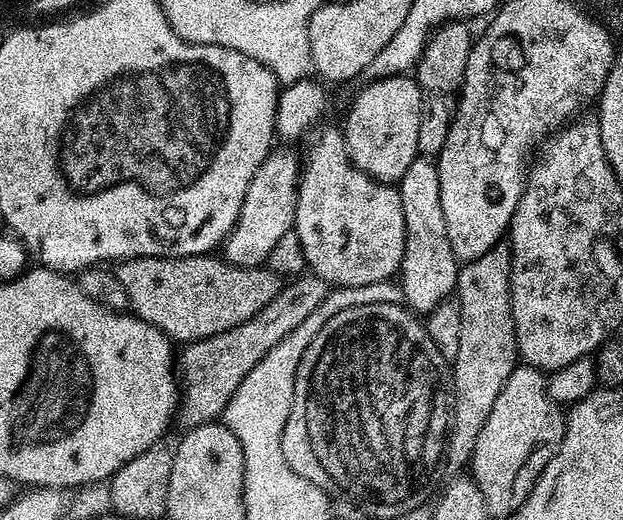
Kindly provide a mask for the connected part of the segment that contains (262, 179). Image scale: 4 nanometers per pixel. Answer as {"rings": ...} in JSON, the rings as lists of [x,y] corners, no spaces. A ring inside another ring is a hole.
{"rings":[[[276,149],[267,155],[267,159],[253,172],[253,180],[249,180],[249,192],[245,192],[245,204],[241,204],[239,219],[230,234],[227,235],[221,246],[221,254],[232,266],[244,268],[259,268],[266,263],[269,252],[273,252],[277,240],[281,236],[292,233],[295,224],[295,209],[297,208],[297,196],[299,195],[299,179],[301,177],[301,158],[290,154],[287,150]]]}

